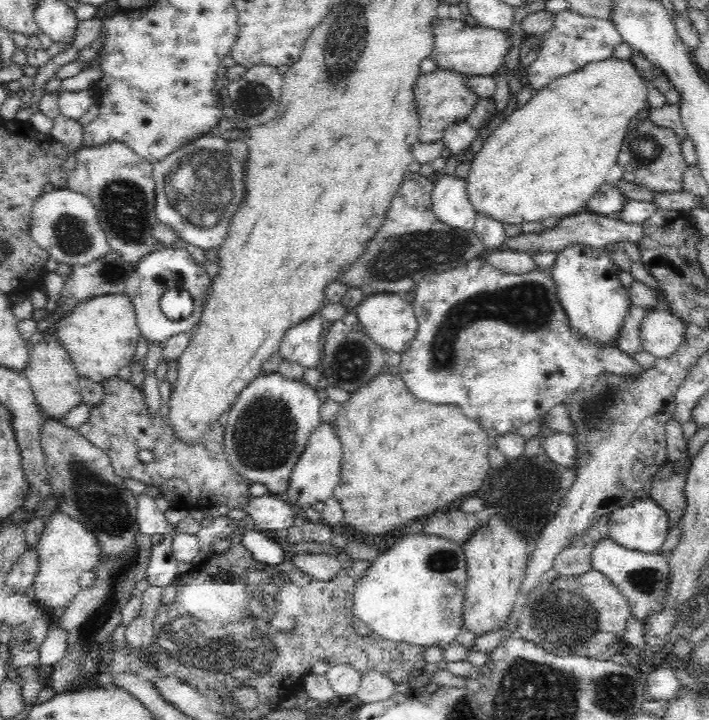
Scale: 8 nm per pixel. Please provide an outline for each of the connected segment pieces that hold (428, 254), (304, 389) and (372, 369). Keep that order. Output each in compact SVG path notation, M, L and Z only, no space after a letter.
M406 171L402 186L390 202L386 220L374 238L366 244L366 256L360 256L354 268L348 268L340 283L349 288L360 288L364 298L374 294L400 294L415 291L424 276L459 268L462 264L486 256L484 243L472 230L462 230L448 226L438 220L432 211L430 194L433 181L423 175Z
M262 373L252 380L238 396L229 410L224 429L224 451L232 469L250 482L260 482L270 494L284 496L290 482L290 473L305 449L311 432L321 423L318 389L310 387L304 380L292 380L280 373Z
M351 310L337 322L326 325L322 345L324 356L320 358L318 367L322 376L328 380L330 386L350 394L371 382L384 368L387 353L359 327L356 315Z

